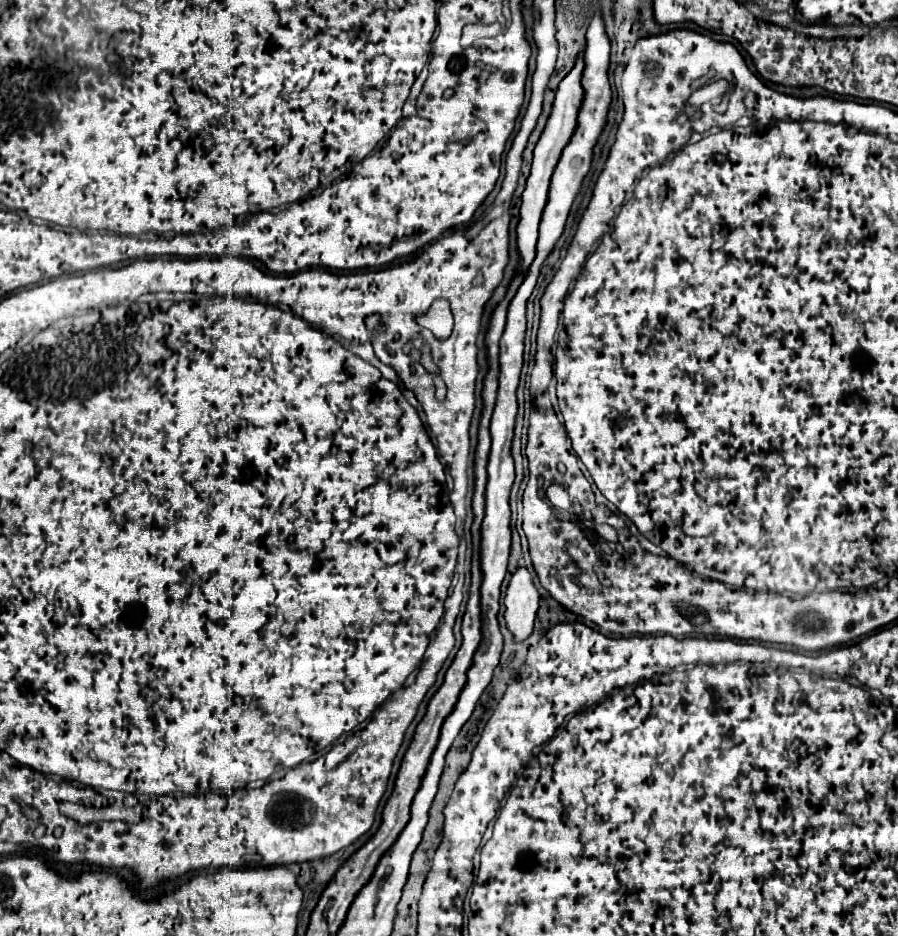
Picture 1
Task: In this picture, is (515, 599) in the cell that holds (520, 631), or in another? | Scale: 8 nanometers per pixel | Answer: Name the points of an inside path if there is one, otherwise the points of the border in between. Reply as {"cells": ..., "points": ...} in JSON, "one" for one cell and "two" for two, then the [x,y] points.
{"cells":"one","points":[[519,615]]}

